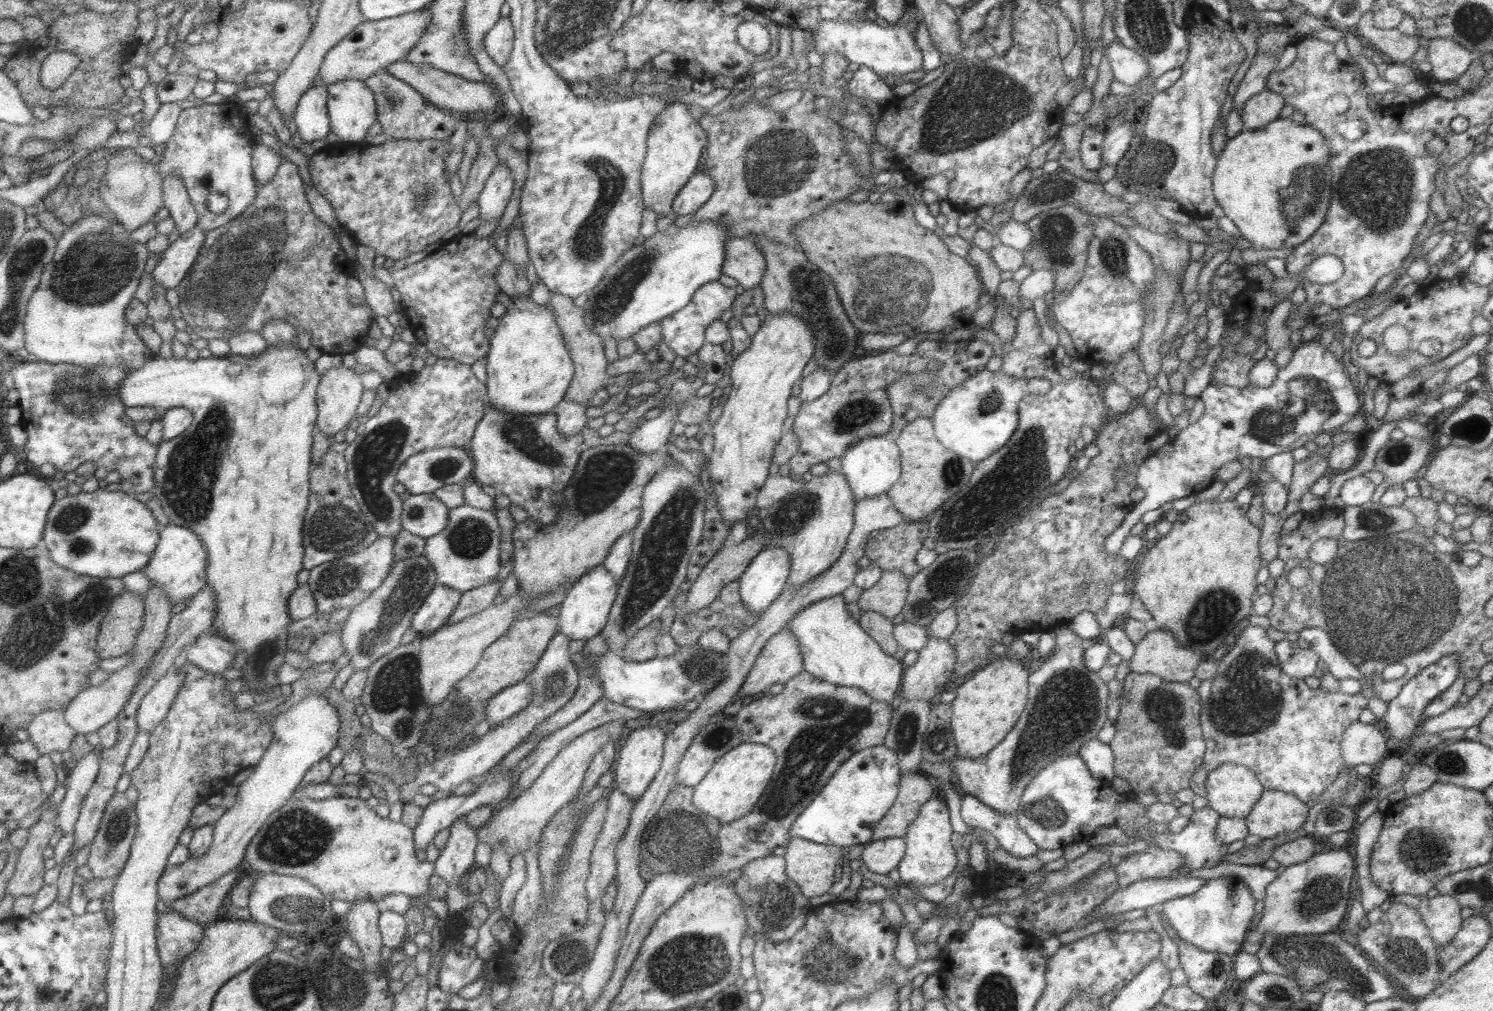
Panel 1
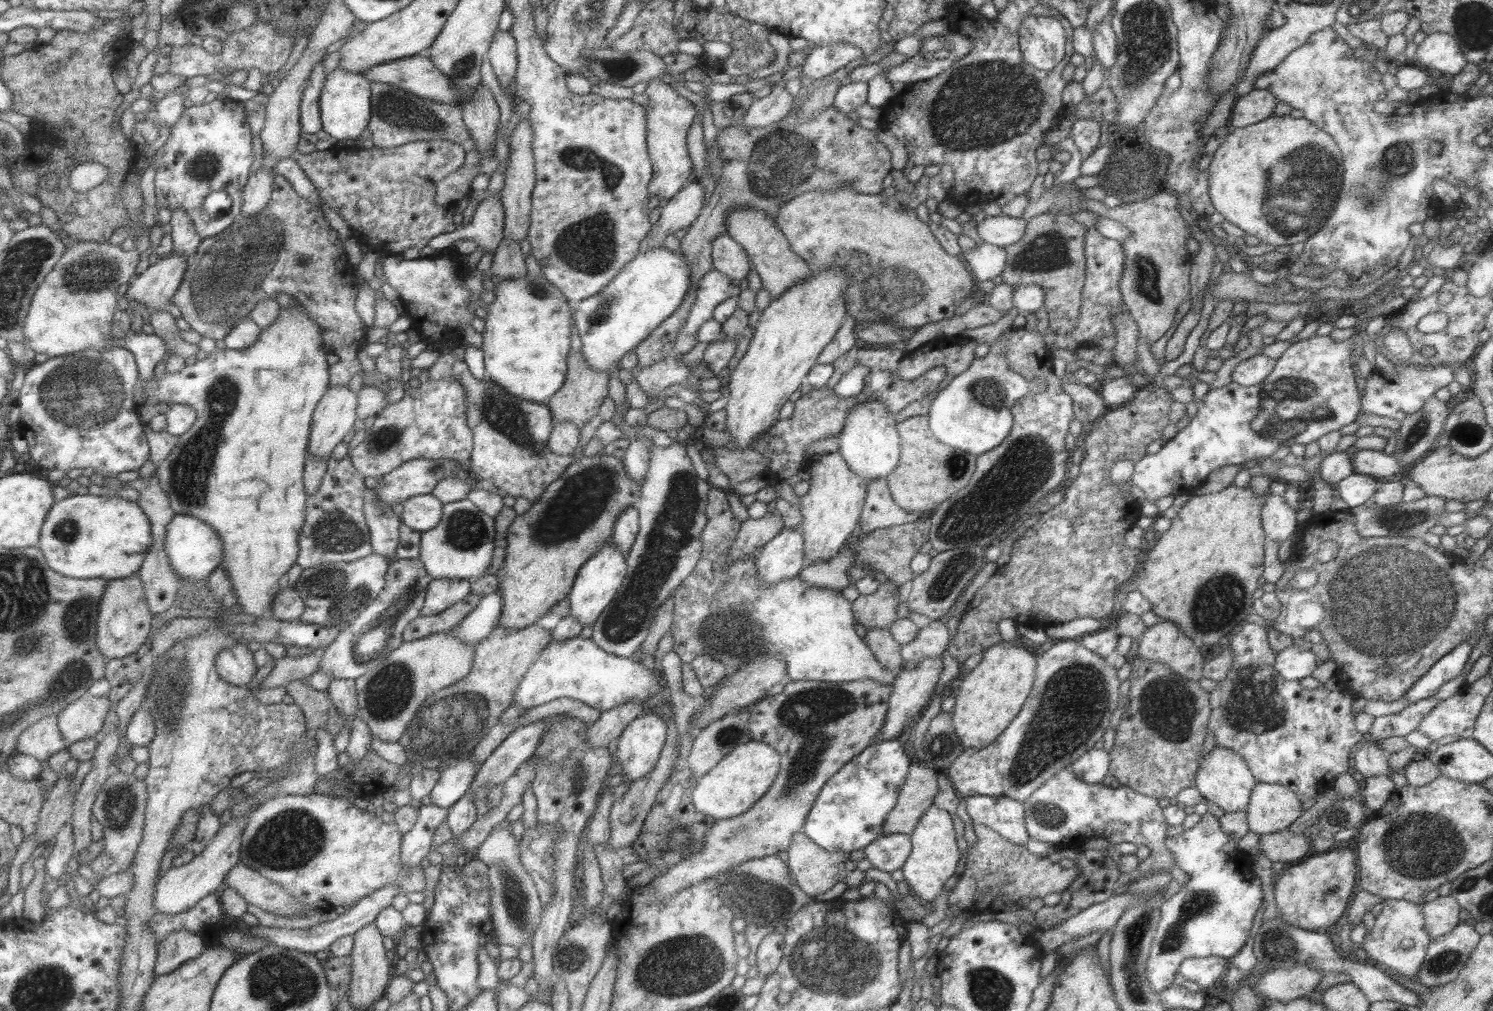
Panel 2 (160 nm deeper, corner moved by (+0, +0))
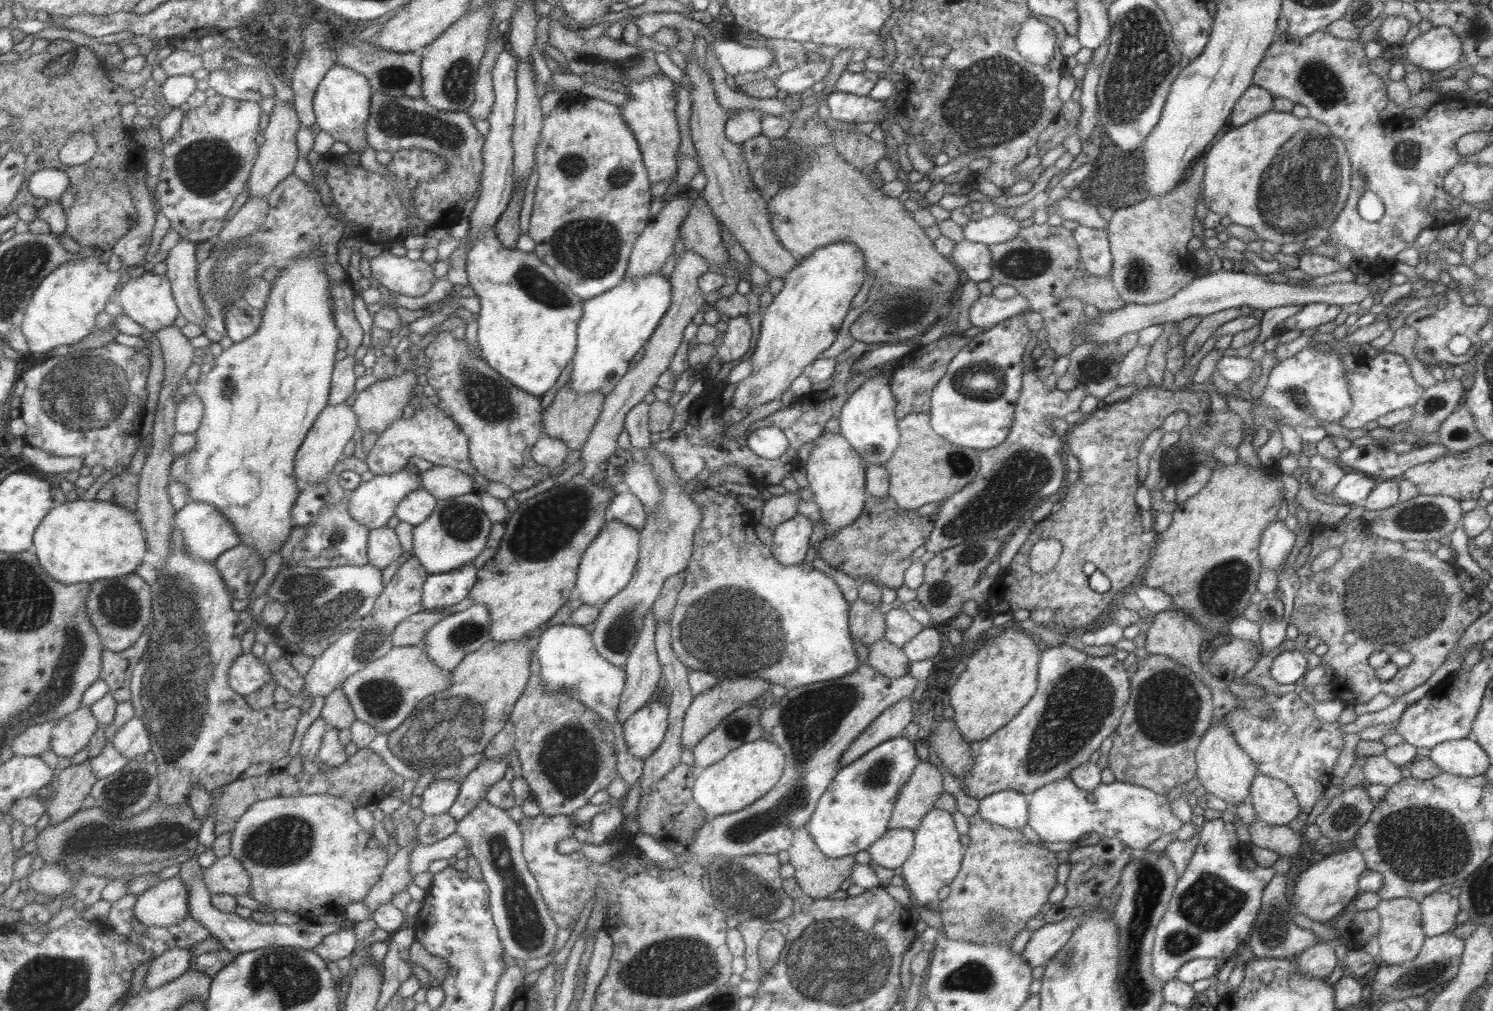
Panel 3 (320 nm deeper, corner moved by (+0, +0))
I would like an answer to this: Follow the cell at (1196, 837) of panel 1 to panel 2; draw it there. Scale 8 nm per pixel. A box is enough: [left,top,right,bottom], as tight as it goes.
[1146,813,1262,994]

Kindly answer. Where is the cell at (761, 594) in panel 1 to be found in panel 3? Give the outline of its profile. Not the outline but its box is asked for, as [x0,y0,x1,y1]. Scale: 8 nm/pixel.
[771,514,815,566]

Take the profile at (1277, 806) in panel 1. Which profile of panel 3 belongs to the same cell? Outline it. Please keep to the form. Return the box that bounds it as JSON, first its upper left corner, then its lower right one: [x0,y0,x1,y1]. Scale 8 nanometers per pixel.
[1249,772,1300,825]

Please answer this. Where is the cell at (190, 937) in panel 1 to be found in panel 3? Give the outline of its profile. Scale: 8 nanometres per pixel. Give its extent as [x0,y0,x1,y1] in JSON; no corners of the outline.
[143,947,192,990]

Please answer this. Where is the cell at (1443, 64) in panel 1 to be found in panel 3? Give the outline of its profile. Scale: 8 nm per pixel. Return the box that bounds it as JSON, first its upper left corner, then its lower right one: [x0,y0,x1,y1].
[1405,26,1463,72]

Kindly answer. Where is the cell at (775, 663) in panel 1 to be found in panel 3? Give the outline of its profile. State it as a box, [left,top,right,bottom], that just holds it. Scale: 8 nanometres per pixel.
[680,678,771,751]

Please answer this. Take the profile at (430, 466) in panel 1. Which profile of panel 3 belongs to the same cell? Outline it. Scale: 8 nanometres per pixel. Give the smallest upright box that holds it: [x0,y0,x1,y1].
[348,468,423,531]

